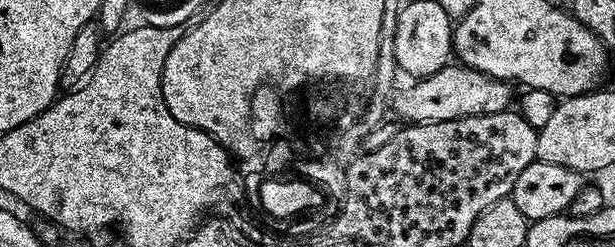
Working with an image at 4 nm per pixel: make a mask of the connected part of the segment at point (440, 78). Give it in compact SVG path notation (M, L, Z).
M447 63L432 76L411 82L406 89L393 96L390 107L399 120L406 123L455 121L457 118L479 117L505 112L511 105L511 84L484 75L461 63Z

